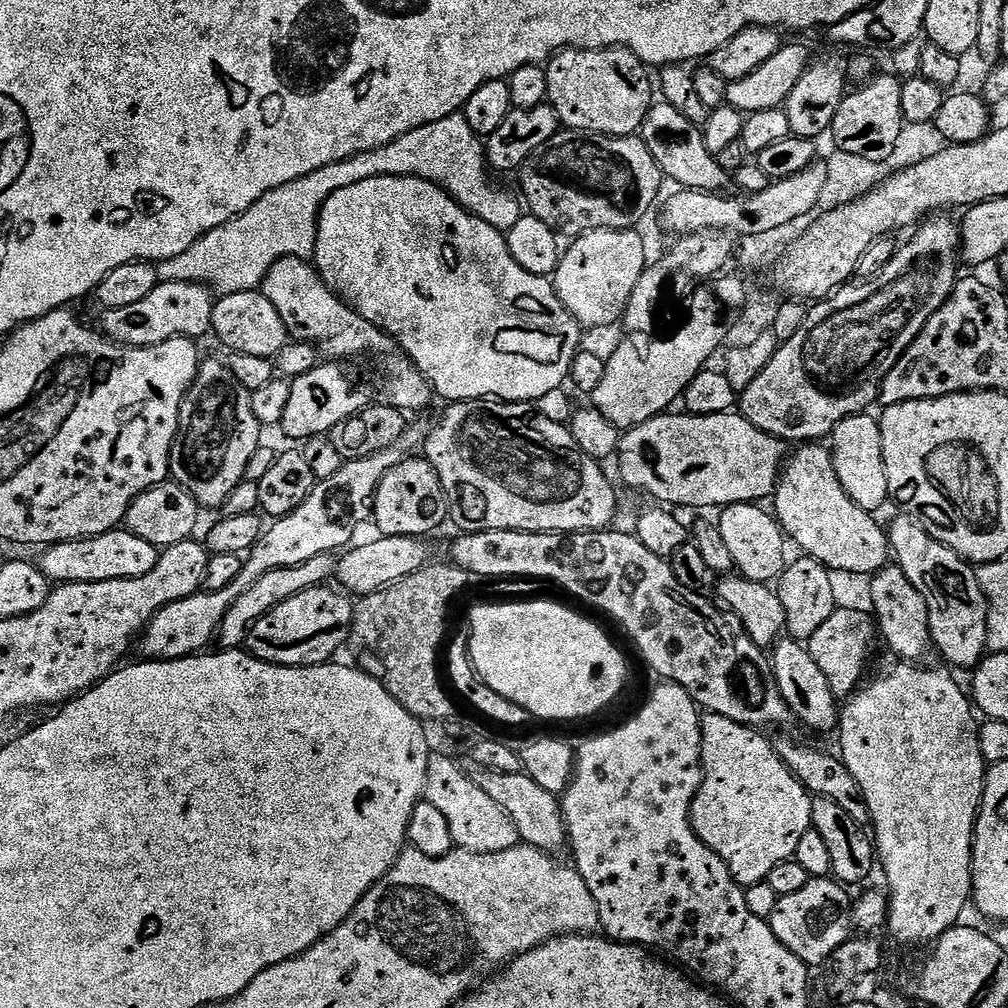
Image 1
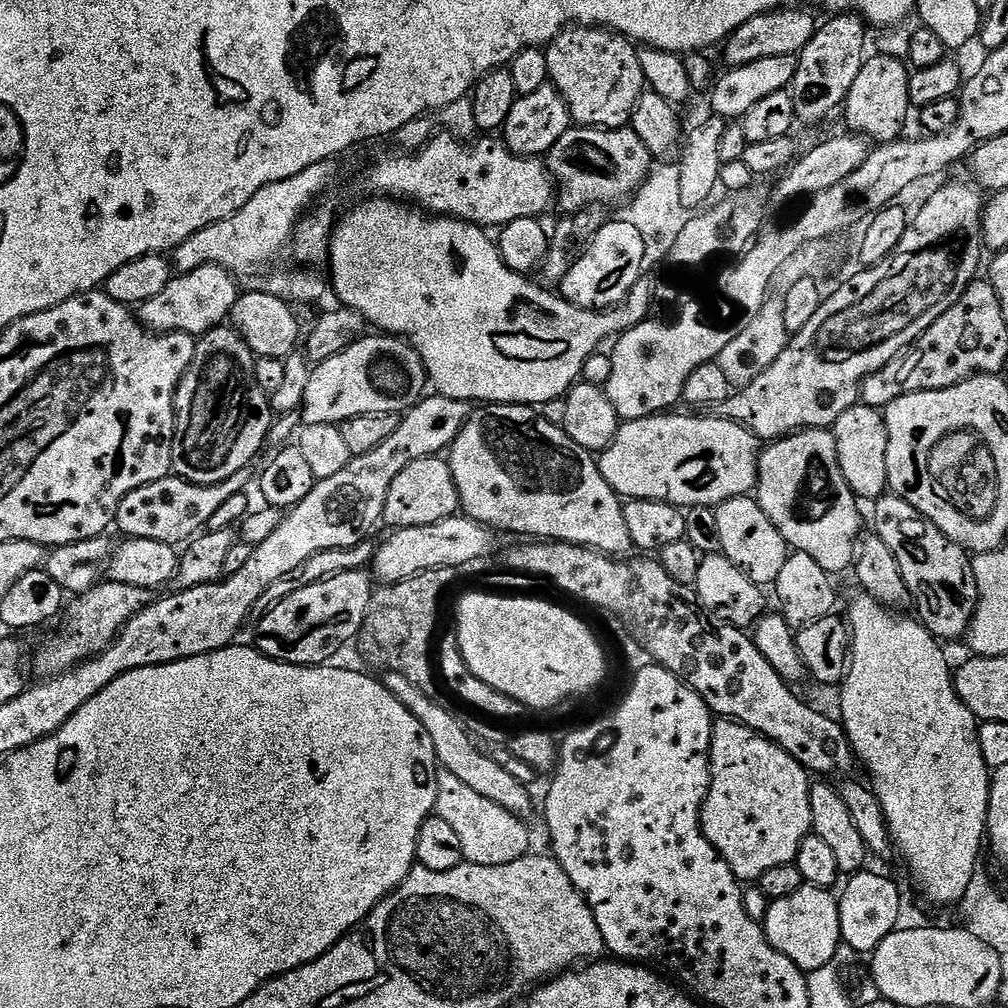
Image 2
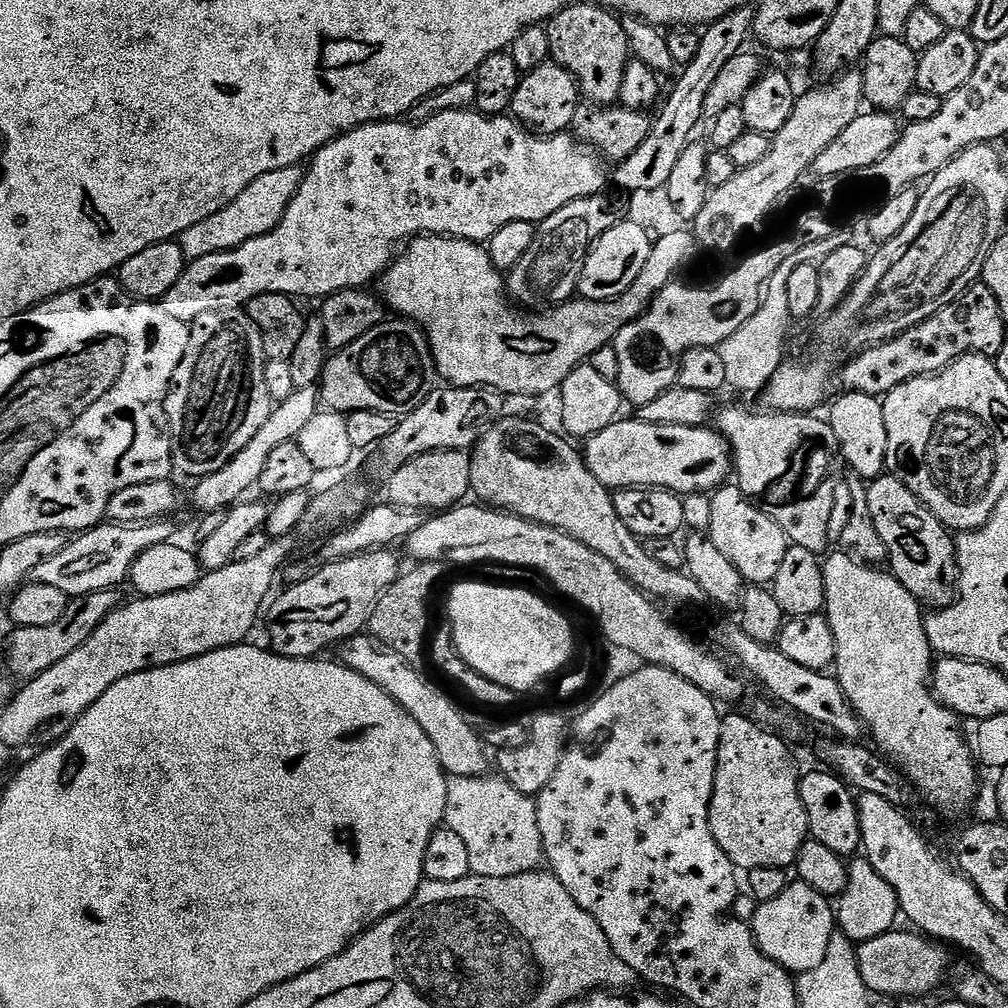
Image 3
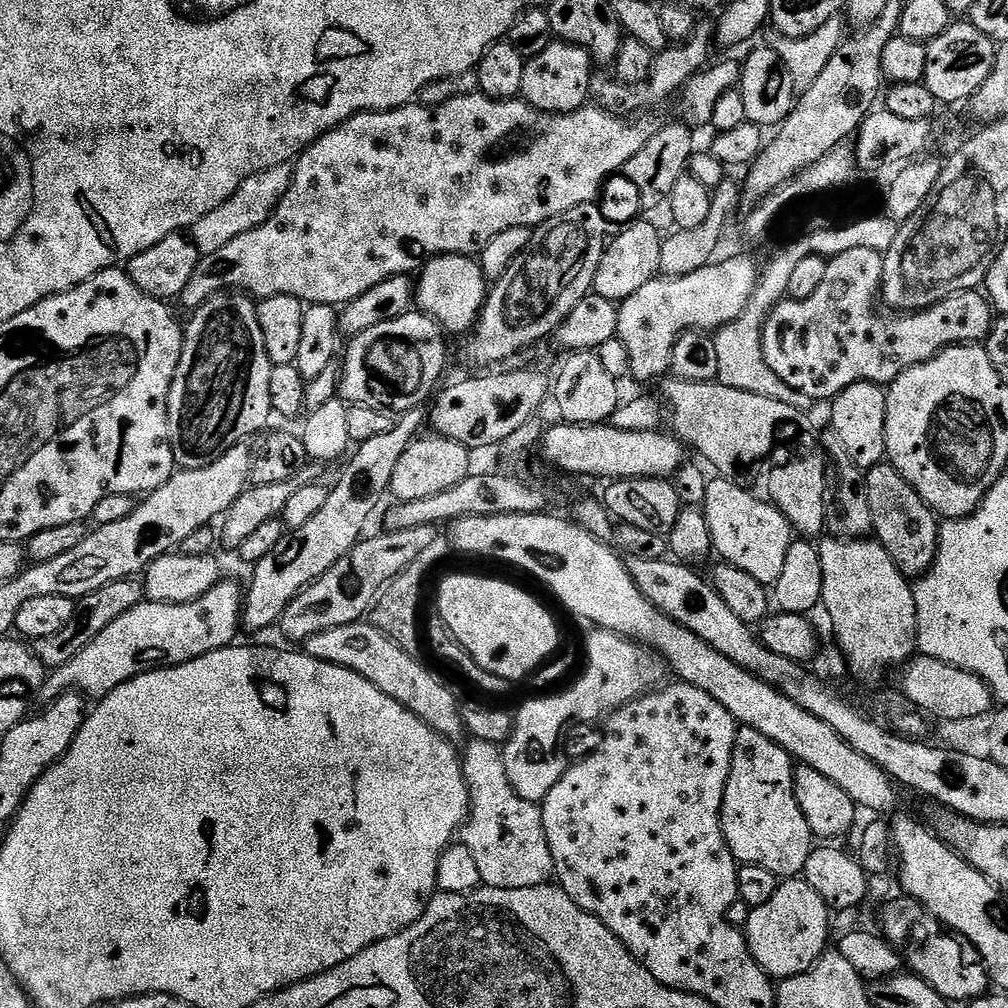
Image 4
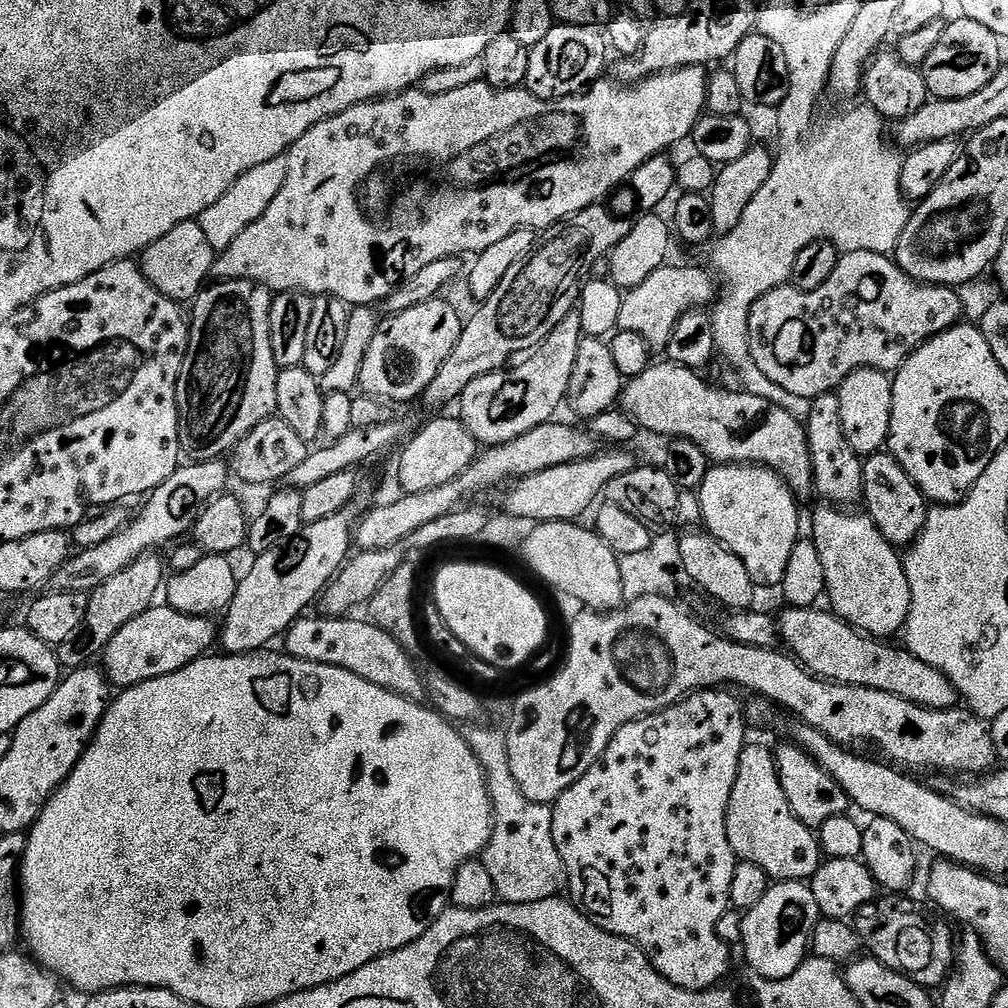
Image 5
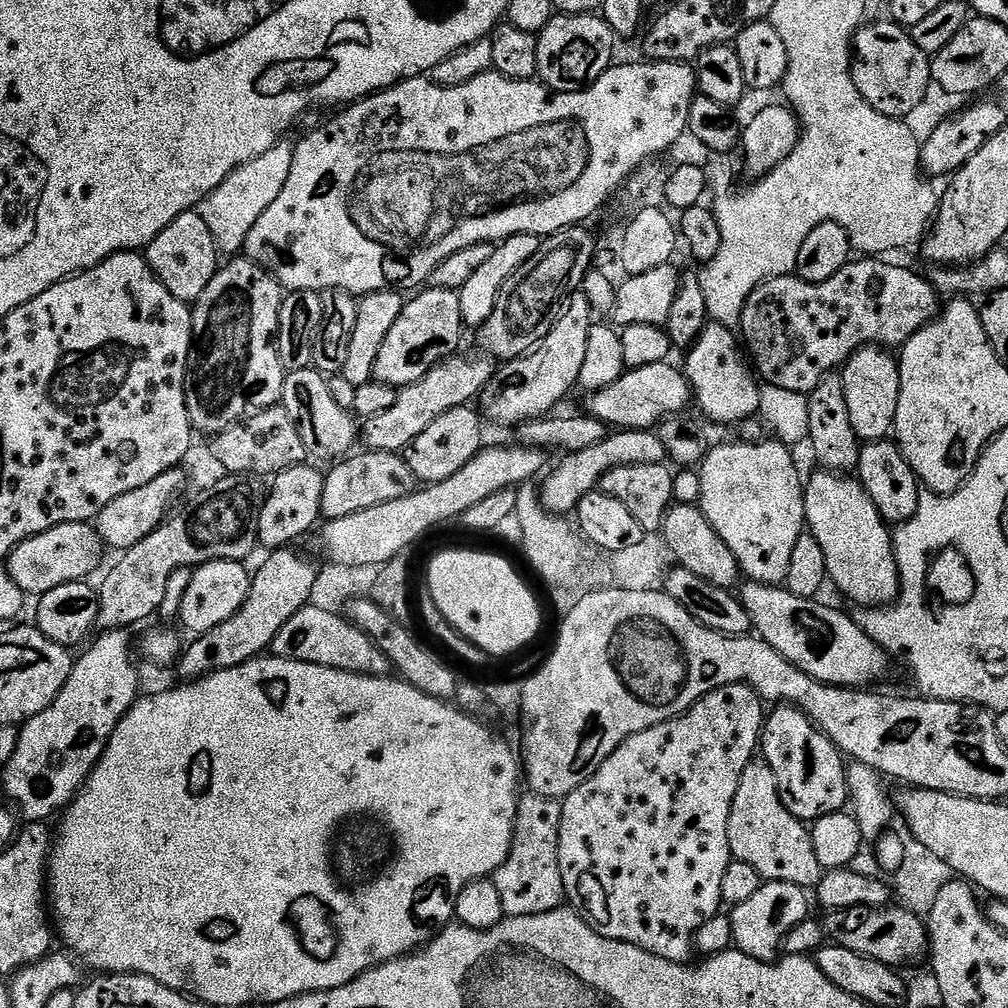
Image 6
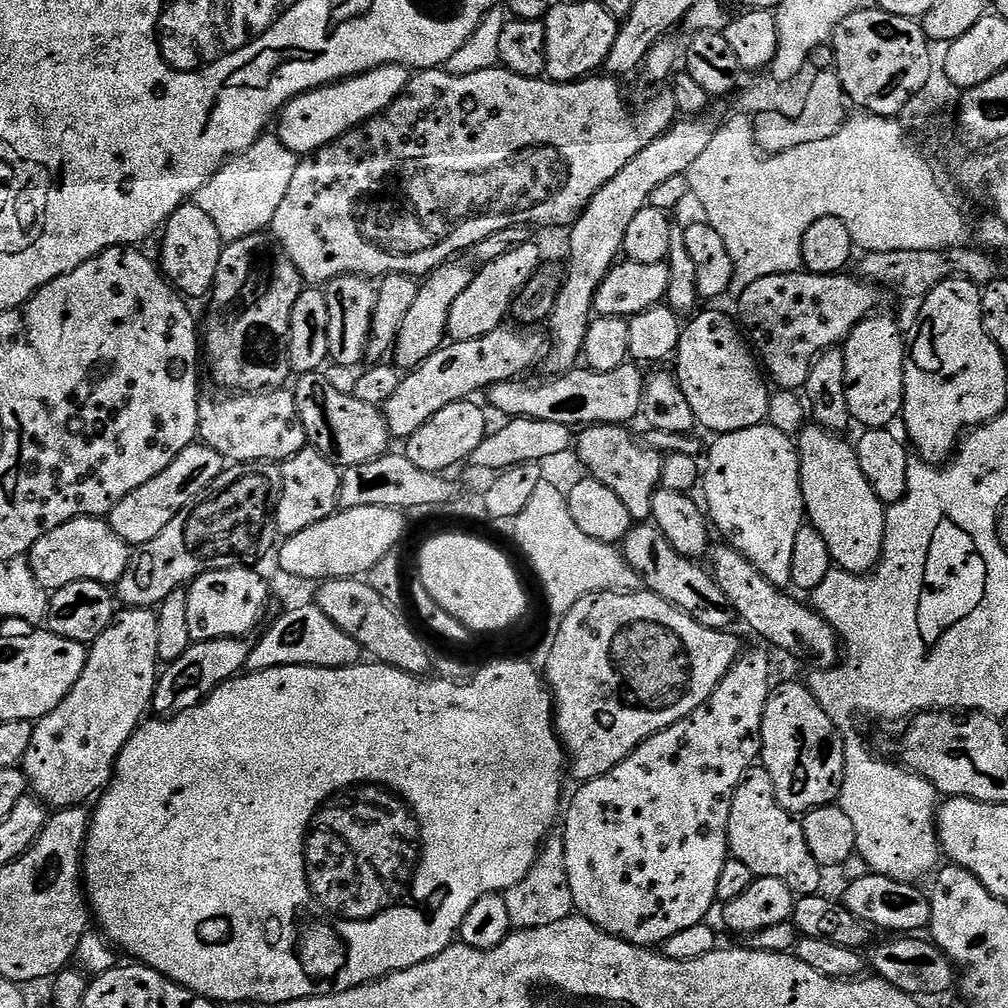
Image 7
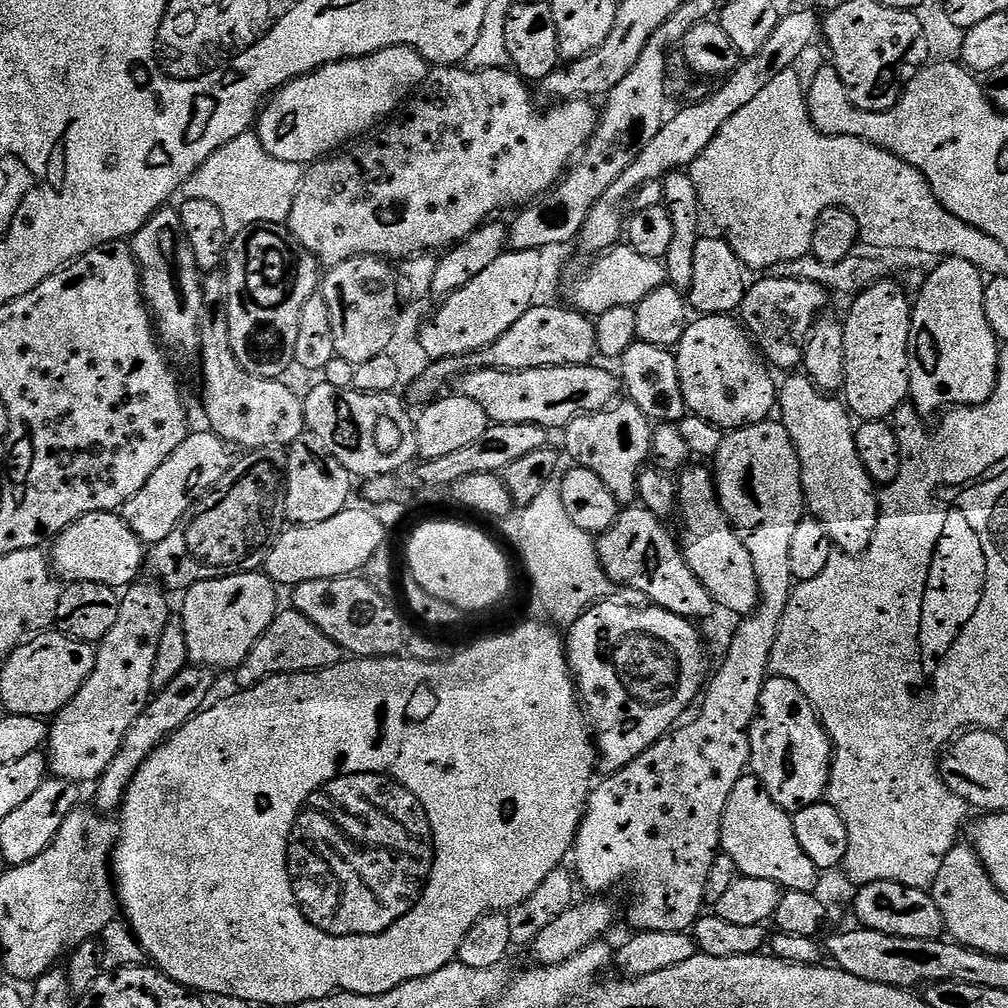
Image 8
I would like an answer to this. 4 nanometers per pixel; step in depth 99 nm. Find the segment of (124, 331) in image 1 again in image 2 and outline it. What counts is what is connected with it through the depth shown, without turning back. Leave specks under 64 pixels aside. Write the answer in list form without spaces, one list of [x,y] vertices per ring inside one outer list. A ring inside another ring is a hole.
[[[207,264],[198,270],[173,275],[166,290],[161,290],[155,298],[150,298],[150,302],[139,305],[138,319],[150,332],[185,332],[199,338],[210,329],[221,327],[231,317],[232,307],[236,304],[236,299],[242,294],[242,288],[236,284],[239,284],[237,277],[224,268],[218,267],[217,264]]]

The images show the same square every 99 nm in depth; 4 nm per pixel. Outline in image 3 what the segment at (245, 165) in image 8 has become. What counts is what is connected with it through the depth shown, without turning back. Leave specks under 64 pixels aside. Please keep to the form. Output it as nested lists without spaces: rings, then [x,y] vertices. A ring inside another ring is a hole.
[[[300,166],[283,168],[270,170],[270,174],[262,174],[262,178],[250,182],[250,186],[246,186],[246,190],[242,190],[242,194],[238,194],[238,198],[234,198],[230,206],[218,210],[218,214],[210,214],[206,222],[198,222],[198,226],[190,226],[190,230],[186,230],[178,237],[185,261],[206,258],[206,254],[229,252],[231,248],[242,246],[252,238],[272,232],[296,196],[296,191],[304,180],[304,174],[305,169]]]

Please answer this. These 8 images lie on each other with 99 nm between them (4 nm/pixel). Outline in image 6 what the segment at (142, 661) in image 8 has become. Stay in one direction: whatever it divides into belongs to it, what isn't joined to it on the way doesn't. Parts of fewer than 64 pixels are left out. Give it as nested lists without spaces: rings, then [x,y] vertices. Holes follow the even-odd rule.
[[[104,630],[99,634],[100,637],[97,635],[83,649],[85,652],[81,656],[75,657],[70,678],[66,678],[66,686],[62,686],[58,698],[54,698],[54,702],[50,702],[50,706],[46,706],[42,714],[24,721],[20,728],[18,750],[14,750],[14,758],[10,758],[10,762],[2,769],[4,792],[17,804],[15,807],[22,816],[24,811],[25,821],[51,821],[50,818],[55,812],[56,815],[63,813],[76,799],[76,793],[83,788],[92,768],[100,761],[105,748],[108,747],[108,739],[114,734],[118,722],[138,699],[141,689],[139,690],[140,676],[136,673],[135,662],[132,661],[134,640],[131,640],[129,633],[124,630]]]

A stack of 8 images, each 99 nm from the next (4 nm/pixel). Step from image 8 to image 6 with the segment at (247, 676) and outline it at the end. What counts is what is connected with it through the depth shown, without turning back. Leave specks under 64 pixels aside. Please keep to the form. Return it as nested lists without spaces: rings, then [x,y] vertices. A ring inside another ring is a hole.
[[[302,607],[282,626],[282,630],[278,631],[270,652],[278,658],[337,668],[343,672],[353,672],[363,676],[388,676],[390,672],[386,654],[382,654],[379,646],[368,635],[362,634],[339,611]]]

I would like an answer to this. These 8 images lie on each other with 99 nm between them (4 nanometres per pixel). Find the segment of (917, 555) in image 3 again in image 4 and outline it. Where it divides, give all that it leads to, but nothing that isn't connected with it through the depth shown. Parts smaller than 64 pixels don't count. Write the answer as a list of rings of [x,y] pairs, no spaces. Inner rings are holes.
[[[885,462],[867,469],[864,481],[870,498],[872,532],[888,551],[890,558],[909,578],[919,578],[927,572],[936,557],[936,543],[940,533],[938,517],[902,474]]]

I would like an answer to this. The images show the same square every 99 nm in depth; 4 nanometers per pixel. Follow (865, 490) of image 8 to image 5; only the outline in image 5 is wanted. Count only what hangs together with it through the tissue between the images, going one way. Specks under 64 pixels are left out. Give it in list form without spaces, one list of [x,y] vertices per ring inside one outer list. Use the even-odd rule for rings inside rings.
[[[820,506],[812,516],[810,539],[818,546],[822,558],[822,570],[826,570],[826,600],[829,600],[831,611],[851,628],[858,628],[865,636],[892,638],[899,633],[908,621],[912,599],[910,582],[904,569],[901,553],[876,529],[874,522],[863,511],[845,510],[840,506]]]

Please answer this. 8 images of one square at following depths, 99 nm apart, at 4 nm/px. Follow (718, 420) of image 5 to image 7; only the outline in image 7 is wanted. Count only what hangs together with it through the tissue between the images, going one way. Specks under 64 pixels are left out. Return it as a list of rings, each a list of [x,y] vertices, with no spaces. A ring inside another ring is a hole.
[[[629,362],[623,364],[622,366],[618,366],[618,370],[610,370],[609,372],[593,372],[589,370],[587,367],[580,366],[571,372],[565,372],[563,374],[553,375],[552,380],[548,380],[545,384],[520,384],[524,382],[517,382],[516,380],[507,380],[506,382],[502,382],[501,384],[496,384],[492,388],[487,389],[486,397],[488,396],[488,400],[493,404],[494,407],[497,408],[498,411],[501,412],[501,417],[504,418],[515,418],[521,416],[522,418],[538,418],[542,422],[562,422],[563,424],[569,426],[577,426],[576,424],[580,424],[579,426],[591,426],[593,424],[619,424],[621,426],[627,425],[629,422],[627,420],[632,420],[641,415],[640,403],[642,402],[642,398],[644,397],[644,378],[645,373],[635,363]]]

